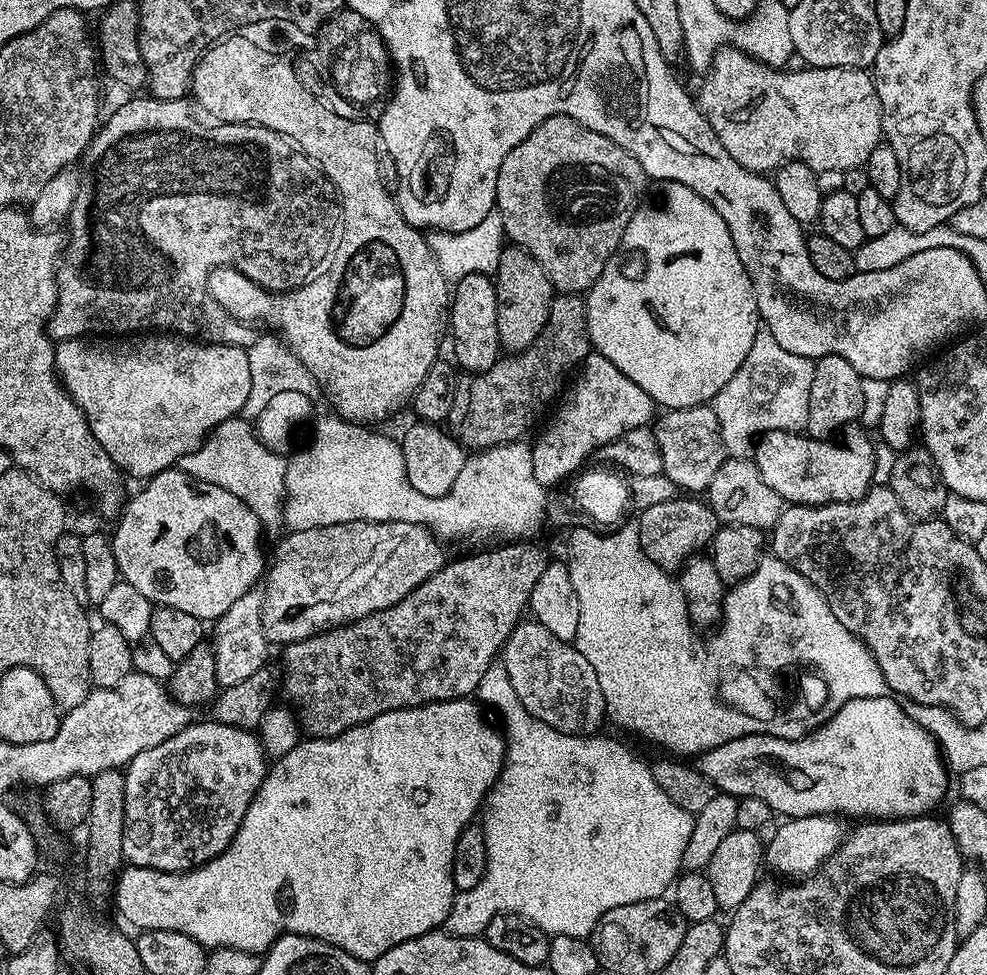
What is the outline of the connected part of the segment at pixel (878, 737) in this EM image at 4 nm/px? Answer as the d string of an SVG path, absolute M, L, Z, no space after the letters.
M888 694L847 700L825 724L800 740L784 740L762 733L734 738L699 753L698 767L713 789L737 798L762 798L762 802L766 802L766 806L770 806L780 818L833 814L840 818L922 816L931 813L932 807L943 798L950 772L936 737L920 727L909 713L907 716L899 703L903 704Z

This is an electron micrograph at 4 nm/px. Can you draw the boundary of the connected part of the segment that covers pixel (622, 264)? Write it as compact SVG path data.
M665 183L661 188L664 189L660 192L660 201L657 204L645 203L636 209L634 218L630 218L630 226L626 226L626 234L622 234L622 242L618 242L618 250L614 250L610 262L606 262L606 270L602 270L598 282L594 282L594 286L588 289L586 322L591 347L610 358L610 362L614 362L614 366L618 366L618 370L622 370L622 374L626 374L626 378L634 382L634 386L642 386L653 405L660 407L661 404L661 409L671 410L708 404L713 400L722 386L726 386L726 382L730 382L730 378L738 374L738 366L746 362L746 354L750 354L750 346L754 346L754 338L762 330L762 321L750 274L746 274L746 266L742 266L738 250L734 250L734 238L730 238L730 230L726 222L722 222L722 214L718 214L718 210L714 210L710 202L706 202L686 186Z

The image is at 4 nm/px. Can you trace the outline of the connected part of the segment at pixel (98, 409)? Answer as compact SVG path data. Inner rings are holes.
M136 334L131 337L132 344L88 344L92 342L64 342L56 353L56 375L68 391L70 399L75 400L82 410L94 438L100 440L102 450L110 454L121 473L133 472L136 476L151 478L157 472L165 472L167 468L179 465L183 456L193 452L219 424L229 418L236 418L243 413L246 397L250 394L250 358L247 351L237 350L229 344L209 344L207 342L189 342L179 334Z

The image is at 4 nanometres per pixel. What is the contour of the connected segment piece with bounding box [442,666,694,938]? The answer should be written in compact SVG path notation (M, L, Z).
M493 666L482 674L482 682L478 689L478 700L481 705L493 708L504 723L502 735L504 738L504 765L500 771L500 779L493 784L482 805L482 827L486 838L486 874L474 890L457 892L450 906L450 914L443 924L443 931L452 936L480 936L486 930L490 918L498 914L518 914L526 918L534 926L538 926L549 937L553 936L583 936L591 937L596 924L606 914L606 910L614 910L614 906L626 906L630 902L643 900L658 900L664 892L675 885L682 870L682 854L686 854L686 842L690 842L690 830L694 819L693 813L682 810L682 806L670 802L662 790L658 790L658 782L654 782L651 767L643 764L630 749L616 740L603 740L603 735L571 736L565 732L554 730L546 722L531 716L518 702L518 694L514 694L514 686L510 686L510 678L502 666Z

